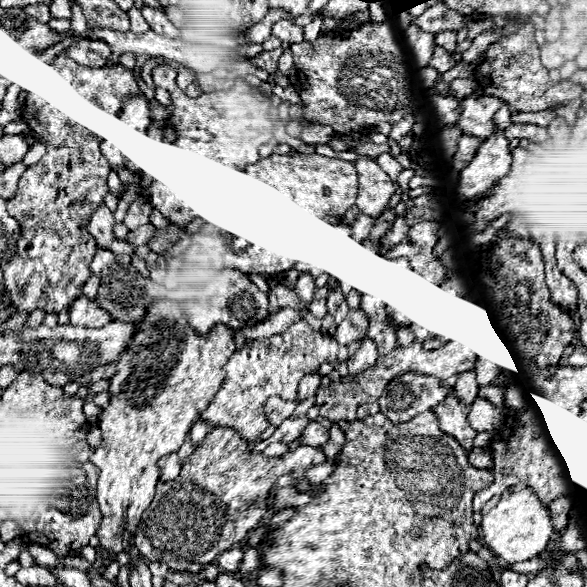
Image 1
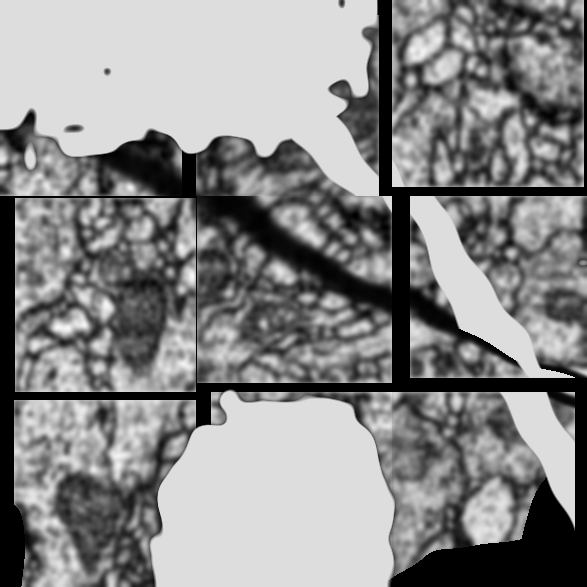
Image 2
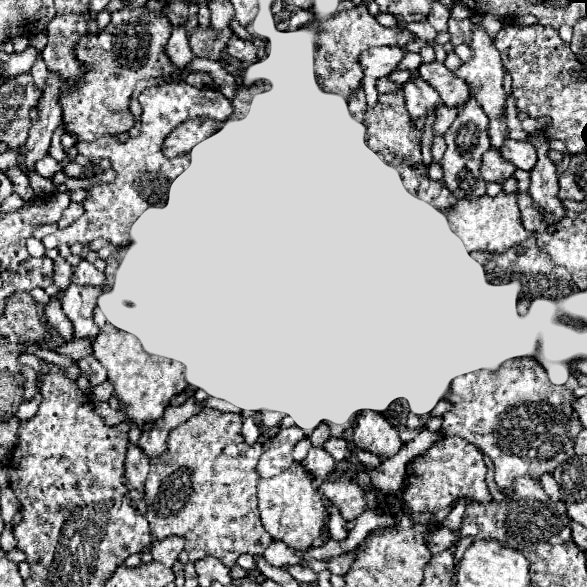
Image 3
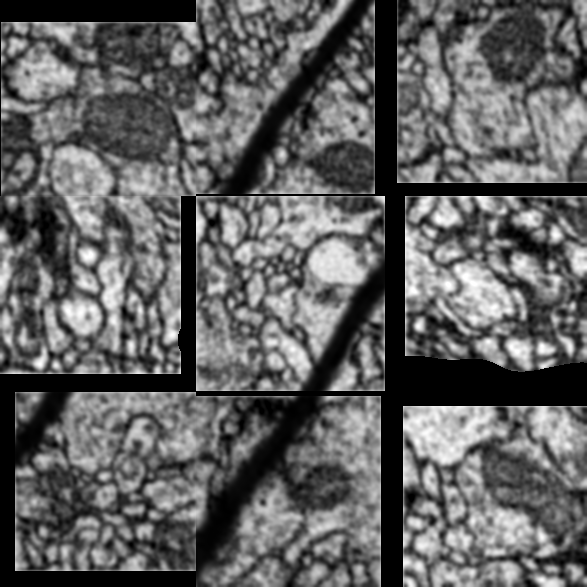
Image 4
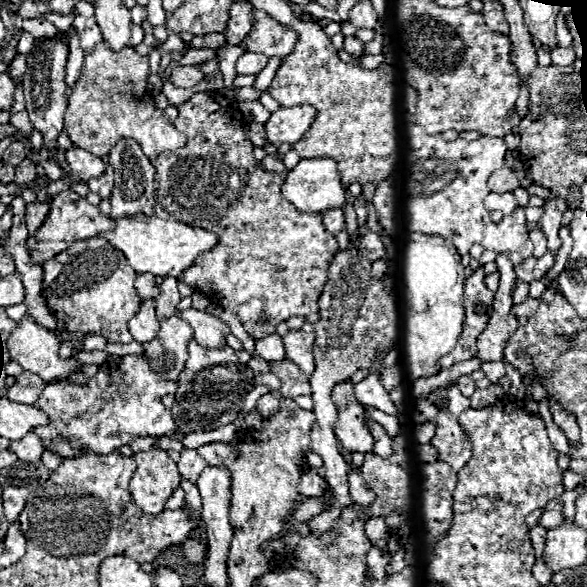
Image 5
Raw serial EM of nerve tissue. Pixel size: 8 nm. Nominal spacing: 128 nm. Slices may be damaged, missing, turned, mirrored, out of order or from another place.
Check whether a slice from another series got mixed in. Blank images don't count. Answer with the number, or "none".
none

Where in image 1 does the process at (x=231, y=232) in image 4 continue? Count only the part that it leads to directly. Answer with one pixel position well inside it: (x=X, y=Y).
(x=11, y=148)

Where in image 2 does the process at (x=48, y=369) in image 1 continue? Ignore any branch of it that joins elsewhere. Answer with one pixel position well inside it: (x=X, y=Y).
(x=76, y=321)

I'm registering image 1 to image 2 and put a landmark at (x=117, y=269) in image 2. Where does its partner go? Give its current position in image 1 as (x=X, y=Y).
(x=121, y=283)

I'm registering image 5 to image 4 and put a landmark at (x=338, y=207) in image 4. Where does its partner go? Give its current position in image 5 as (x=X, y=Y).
(x=419, y=203)

